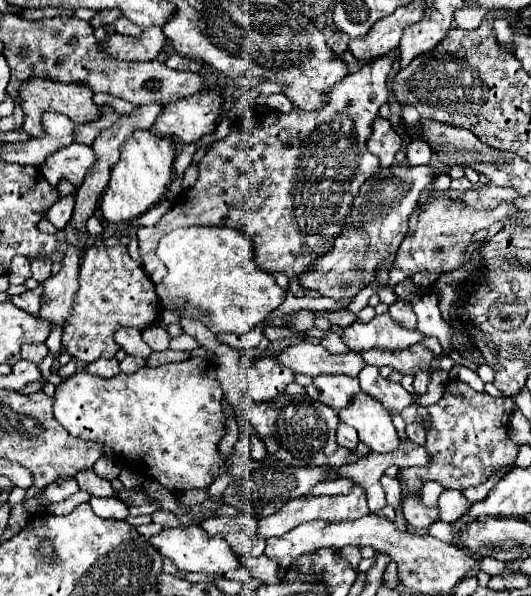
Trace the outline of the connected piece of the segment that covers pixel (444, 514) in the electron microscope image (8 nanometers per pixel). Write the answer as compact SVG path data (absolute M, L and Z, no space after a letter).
M445 490L439 496L439 512L441 512L439 518L443 522L461 520L461 516L465 516L469 512L469 508L471 508L471 502L459 490Z

